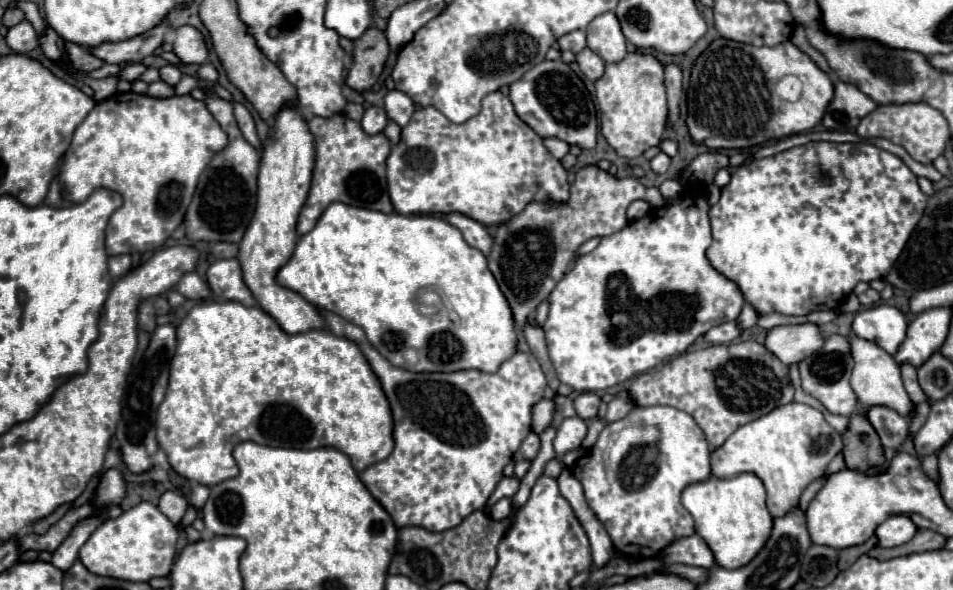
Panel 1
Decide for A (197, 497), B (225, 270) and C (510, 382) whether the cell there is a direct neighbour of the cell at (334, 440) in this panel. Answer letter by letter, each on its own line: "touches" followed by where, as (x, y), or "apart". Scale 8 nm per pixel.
A: touches (201, 484)
B: touches (234, 300)
C: touches (380, 387)

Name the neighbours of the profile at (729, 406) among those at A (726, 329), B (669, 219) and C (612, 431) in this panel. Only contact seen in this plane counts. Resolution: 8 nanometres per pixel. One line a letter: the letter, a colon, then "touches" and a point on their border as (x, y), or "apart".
A: touches (722, 343)
B: touches (659, 365)
C: touches (686, 413)

